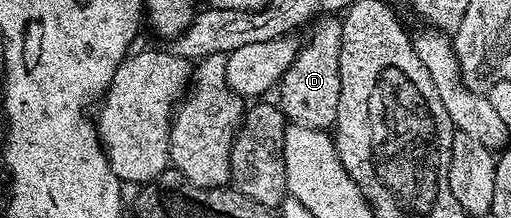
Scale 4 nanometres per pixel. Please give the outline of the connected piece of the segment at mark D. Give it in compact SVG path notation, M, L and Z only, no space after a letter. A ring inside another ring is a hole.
M313 40L308 47L302 47L284 75L280 88L282 100L289 102L285 106L285 112L295 123L307 124L311 128L336 125L342 90L340 47L329 40Z

